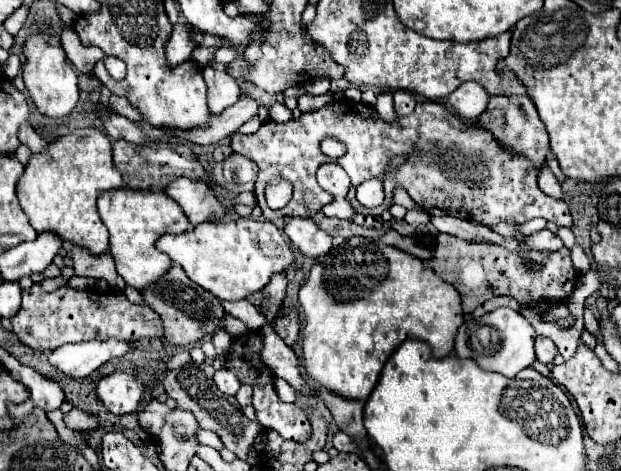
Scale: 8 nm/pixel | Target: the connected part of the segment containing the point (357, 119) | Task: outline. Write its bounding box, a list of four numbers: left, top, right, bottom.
[232,99,572,227]

